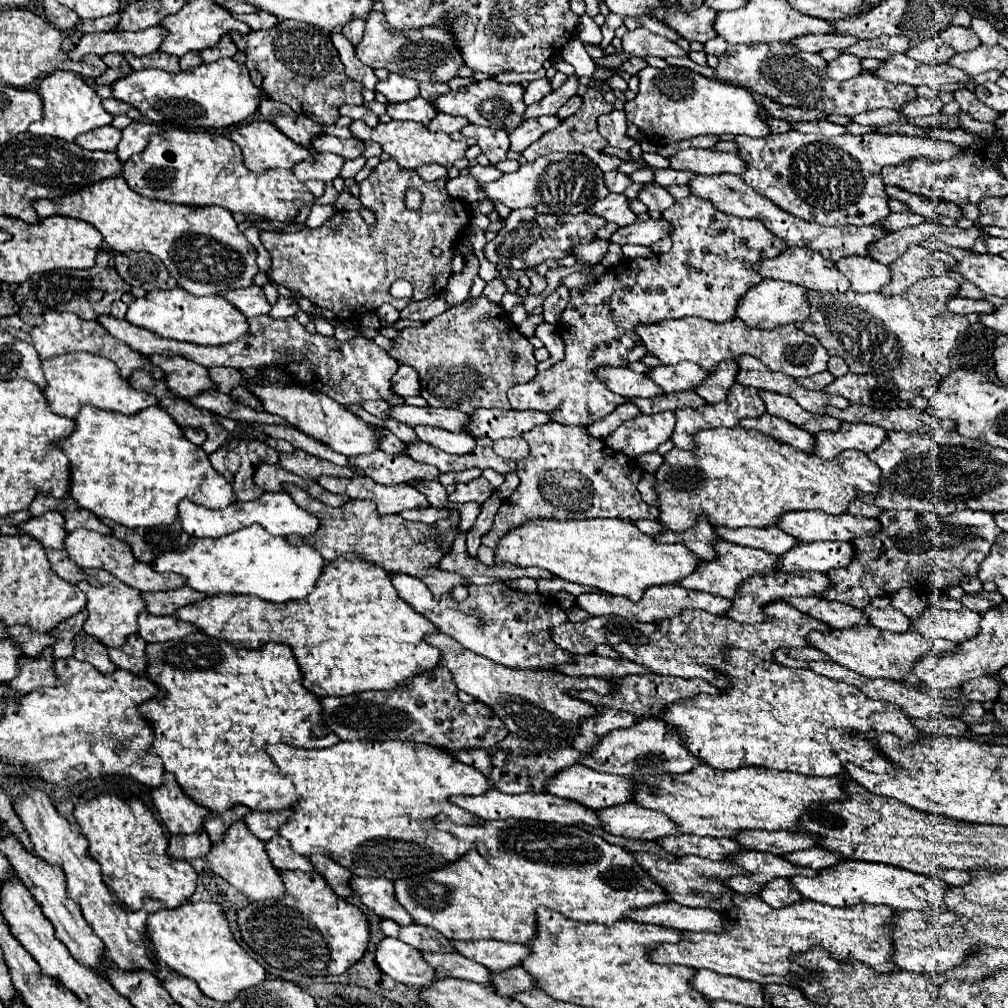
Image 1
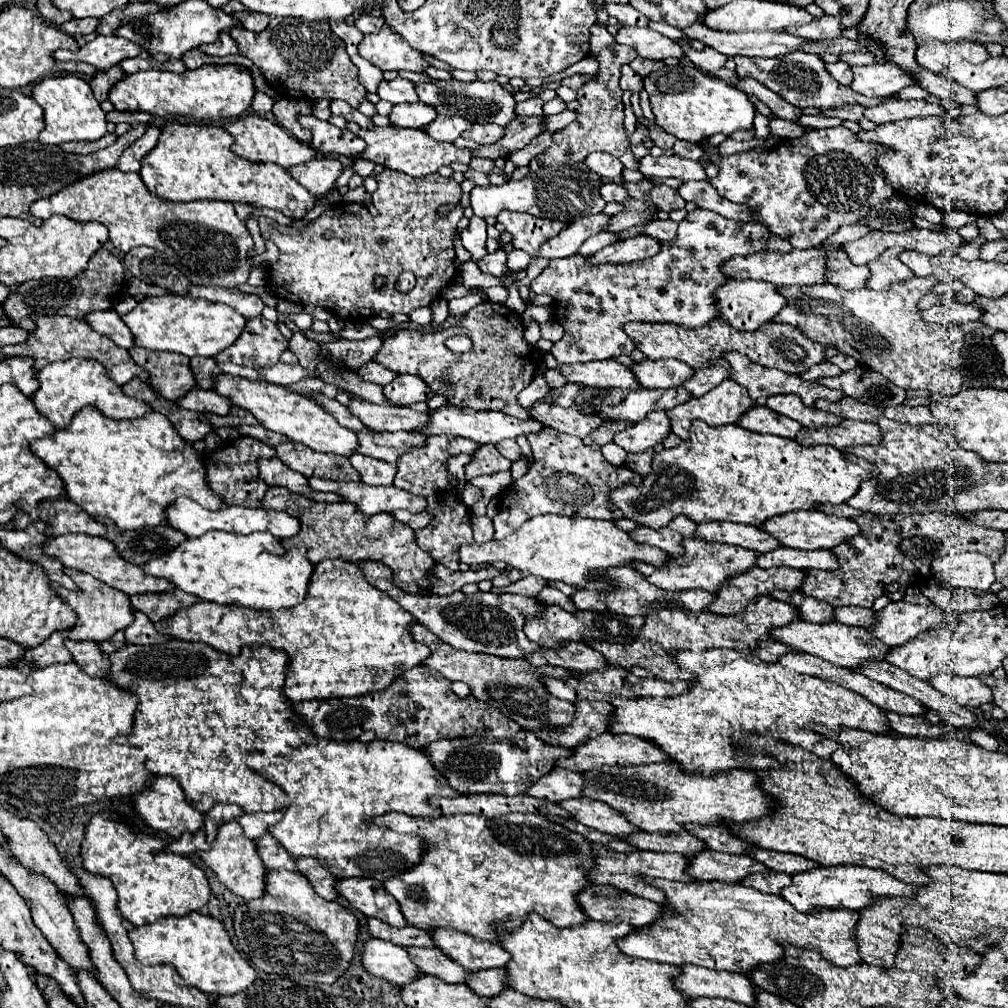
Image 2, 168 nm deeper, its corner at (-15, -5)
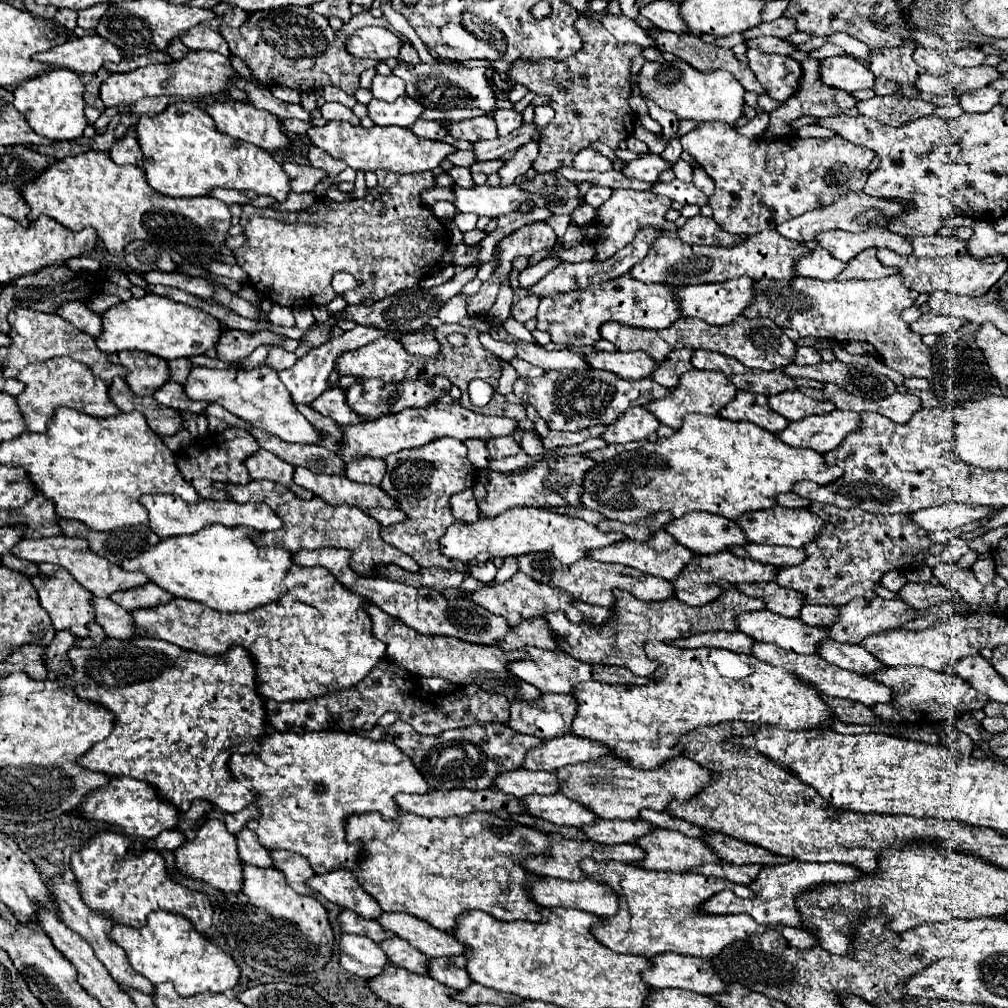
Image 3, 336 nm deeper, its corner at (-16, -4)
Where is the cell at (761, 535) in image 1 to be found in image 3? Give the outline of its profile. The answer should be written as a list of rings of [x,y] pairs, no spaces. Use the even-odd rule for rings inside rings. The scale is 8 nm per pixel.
[[[692,511],[680,519],[674,519],[664,531],[688,549],[704,555],[728,551],[732,545],[748,545],[746,535],[734,521],[702,511]]]

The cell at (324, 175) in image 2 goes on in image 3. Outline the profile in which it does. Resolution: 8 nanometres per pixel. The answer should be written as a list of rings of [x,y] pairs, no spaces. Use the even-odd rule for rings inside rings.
[[[286,161],[282,167],[290,175],[292,191],[296,191],[296,193],[312,191],[322,179],[328,177],[324,169],[318,169],[318,167],[312,167],[312,165],[298,165],[298,163]]]

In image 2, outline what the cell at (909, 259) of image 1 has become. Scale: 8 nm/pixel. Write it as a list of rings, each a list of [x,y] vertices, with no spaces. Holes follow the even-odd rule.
[[[891,248],[891,250],[885,250],[879,260],[873,260],[867,264],[867,268],[871,270],[871,276],[867,280],[867,286],[873,288],[873,290],[883,290],[887,288],[889,284],[893,282],[901,282],[905,278],[913,278],[915,274],[905,266],[901,264],[895,254],[899,254],[901,250],[899,248]]]

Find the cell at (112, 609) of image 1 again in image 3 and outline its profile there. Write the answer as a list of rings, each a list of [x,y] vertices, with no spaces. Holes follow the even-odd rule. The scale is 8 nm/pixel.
[[[52,567],[50,573],[46,573],[44,569],[40,569],[42,575],[36,575],[32,577],[32,583],[34,587],[38,589],[38,597],[40,597],[40,605],[48,611],[48,615],[52,617],[52,623],[54,623],[54,629],[56,631],[62,631],[62,629],[68,629],[72,631],[76,637],[88,637],[88,623],[94,621],[96,617],[96,611],[92,607],[92,601],[94,601],[94,595],[84,589],[66,569],[62,567]]]

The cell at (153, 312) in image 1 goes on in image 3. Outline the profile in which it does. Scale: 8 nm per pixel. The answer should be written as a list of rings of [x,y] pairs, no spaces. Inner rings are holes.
[[[146,293],[142,299],[130,299],[122,301],[108,311],[102,313],[104,321],[104,333],[96,339],[98,349],[106,353],[116,351],[146,351],[154,353],[166,361],[178,359],[178,357],[194,357],[204,355],[208,349],[216,347],[222,337],[222,323],[212,317],[210,313],[190,307],[184,303],[176,303],[170,297],[160,297]]]

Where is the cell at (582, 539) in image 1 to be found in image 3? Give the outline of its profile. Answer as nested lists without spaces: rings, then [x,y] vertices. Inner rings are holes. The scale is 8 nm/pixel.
[[[508,509],[508,513],[502,513],[502,517],[494,519],[480,519],[474,523],[458,525],[454,523],[446,535],[440,539],[440,551],[450,557],[458,559],[462,563],[470,563],[478,553],[488,553],[492,559],[496,557],[518,557],[528,553],[552,553],[562,563],[570,565],[572,561],[588,557],[588,551],[614,545],[618,541],[624,541],[626,537],[616,533],[602,533],[596,525],[590,525],[582,519],[568,517],[564,513],[546,511],[546,509]]]

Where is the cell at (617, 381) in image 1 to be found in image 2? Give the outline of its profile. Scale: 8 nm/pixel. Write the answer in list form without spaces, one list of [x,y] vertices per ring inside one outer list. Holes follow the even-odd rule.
[[[551,354],[545,356],[547,368],[557,368],[567,382],[579,382],[595,388],[641,388],[631,370],[617,360],[591,360],[585,364],[561,366]]]

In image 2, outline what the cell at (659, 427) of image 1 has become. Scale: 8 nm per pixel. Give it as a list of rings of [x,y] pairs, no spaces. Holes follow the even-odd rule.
[[[655,410],[643,418],[639,424],[627,426],[627,430],[617,432],[613,442],[627,452],[643,452],[647,448],[653,448],[657,442],[661,442],[671,432],[671,422],[663,410]]]

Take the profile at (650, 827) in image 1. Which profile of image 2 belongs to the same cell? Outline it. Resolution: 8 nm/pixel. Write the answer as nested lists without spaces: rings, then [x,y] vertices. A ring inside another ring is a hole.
[[[571,798],[559,802],[559,806],[565,808],[577,822],[611,836],[627,836],[639,832],[639,828],[631,826],[617,810],[591,798]]]

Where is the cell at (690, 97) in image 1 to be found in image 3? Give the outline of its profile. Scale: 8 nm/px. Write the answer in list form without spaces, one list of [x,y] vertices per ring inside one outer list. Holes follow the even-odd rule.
[[[676,59],[672,63],[644,63],[638,73],[638,87],[644,97],[650,97],[660,109],[676,113],[678,121],[722,121],[736,125],[744,115],[744,93],[746,89],[728,73],[696,73],[690,65]]]

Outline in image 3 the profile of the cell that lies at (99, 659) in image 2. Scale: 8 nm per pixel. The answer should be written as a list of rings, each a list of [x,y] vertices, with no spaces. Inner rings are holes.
[[[58,631],[56,633],[54,641],[46,649],[46,665],[48,665],[52,675],[56,675],[56,677],[74,675],[74,667],[70,663],[68,651],[72,647],[76,647],[76,641],[78,641],[76,635],[72,637],[72,633],[68,633],[68,631]]]

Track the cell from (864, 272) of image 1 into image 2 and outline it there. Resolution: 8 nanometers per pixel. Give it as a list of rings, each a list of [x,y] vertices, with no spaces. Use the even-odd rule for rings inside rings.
[[[843,250],[827,252],[827,270],[831,270],[831,282],[847,290],[865,288],[865,280],[869,278],[869,268],[851,264]]]

